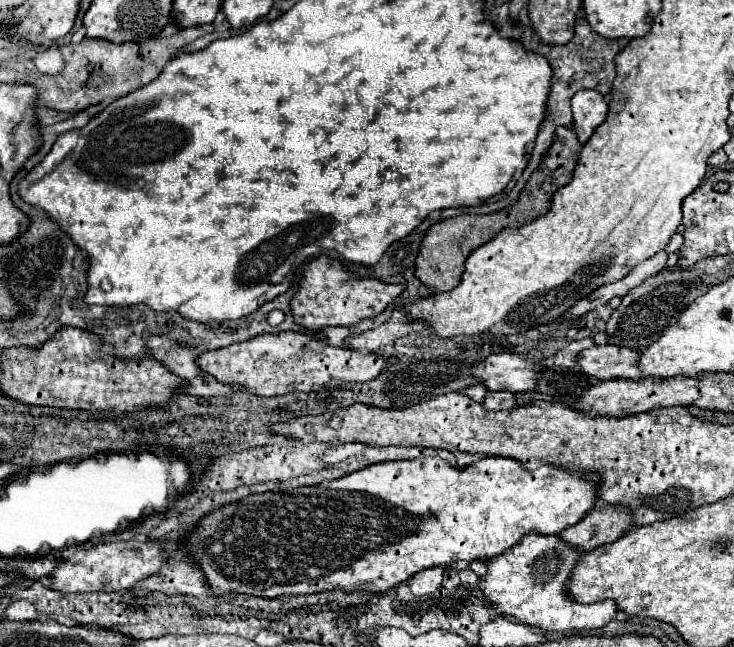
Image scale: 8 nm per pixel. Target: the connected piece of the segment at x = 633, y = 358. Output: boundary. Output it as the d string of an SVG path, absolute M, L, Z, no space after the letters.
M603 344L583 350L579 354L579 366L581 372L585 372L587 376L595 376L599 380L613 380L613 378L639 380L641 378L639 358L641 352L637 348Z

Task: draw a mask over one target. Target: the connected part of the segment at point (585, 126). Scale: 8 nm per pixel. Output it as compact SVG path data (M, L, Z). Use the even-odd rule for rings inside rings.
M579 90L571 98L573 110L573 130L579 136L579 142L585 144L595 128L607 118L609 104L605 102L603 94L597 90Z

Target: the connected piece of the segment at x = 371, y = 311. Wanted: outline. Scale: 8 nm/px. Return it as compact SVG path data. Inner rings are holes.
M321 254L305 268L301 288L291 300L291 310L299 326L311 332L321 332L331 326L351 326L379 316L397 296L401 296L401 292L401 284L387 284L377 278L353 278L341 282L341 262Z

